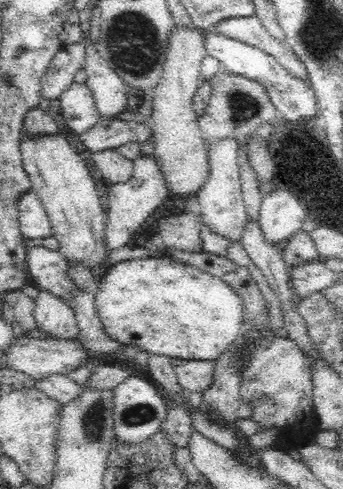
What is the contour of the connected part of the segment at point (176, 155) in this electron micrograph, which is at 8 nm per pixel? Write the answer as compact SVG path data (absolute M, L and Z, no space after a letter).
M177 25L170 34L160 81L152 92L154 104L150 121L155 133L153 154L163 171L168 192L180 198L197 194L210 176L208 149L199 130L193 103L195 93L201 86L200 67L207 56L205 39L202 29L189 30Z

